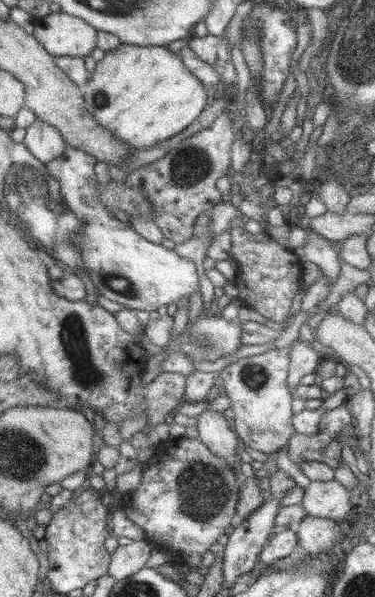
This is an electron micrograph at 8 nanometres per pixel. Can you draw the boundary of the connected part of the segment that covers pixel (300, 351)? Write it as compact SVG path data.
M296 340L289 347L289 369L286 386L292 397L303 392L299 388L299 382L302 377L313 373L319 367L323 359L323 354L317 353L312 349L310 342L300 342Z

